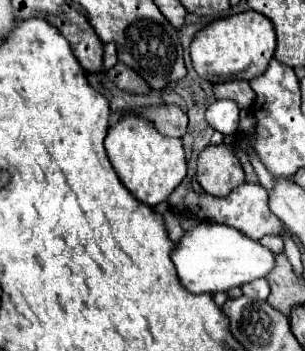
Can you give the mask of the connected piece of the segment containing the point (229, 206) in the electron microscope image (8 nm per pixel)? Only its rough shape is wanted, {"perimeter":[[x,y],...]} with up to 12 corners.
{"perimeter":[[189,181],[167,199],[175,213],[235,227],[249,239],[279,235],[283,223],[261,185],[229,197],[195,193]]}

